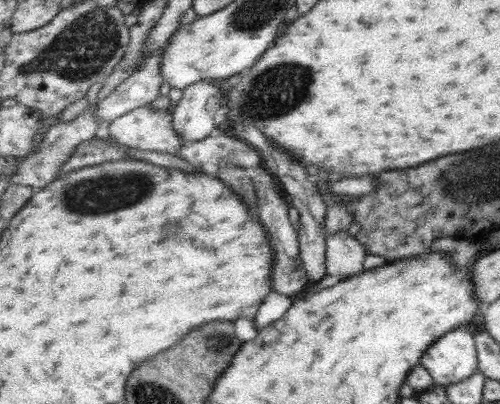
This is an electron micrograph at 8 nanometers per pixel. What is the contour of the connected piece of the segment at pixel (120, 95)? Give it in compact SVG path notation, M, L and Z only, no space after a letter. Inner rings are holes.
M170 39L170 42L166 44L166 46L159 47L157 49L157 52L150 57L150 59L147 59L144 62L144 65L138 69L128 78L124 83L121 83L115 91L112 91L112 93L105 97L98 105L99 112L97 113L97 119L101 119L101 121L114 121L117 117L122 117L122 115L126 115L126 113L130 113L131 111L134 111L134 109L138 109L140 107L144 106L150 106L152 101L156 101L158 97L160 97L160 87L162 87L162 83L164 83L165 79L163 78L163 75L161 74L163 71L161 71L161 63L162 58L164 57L165 51L167 50L167 45L170 45L172 43L172 39Z

